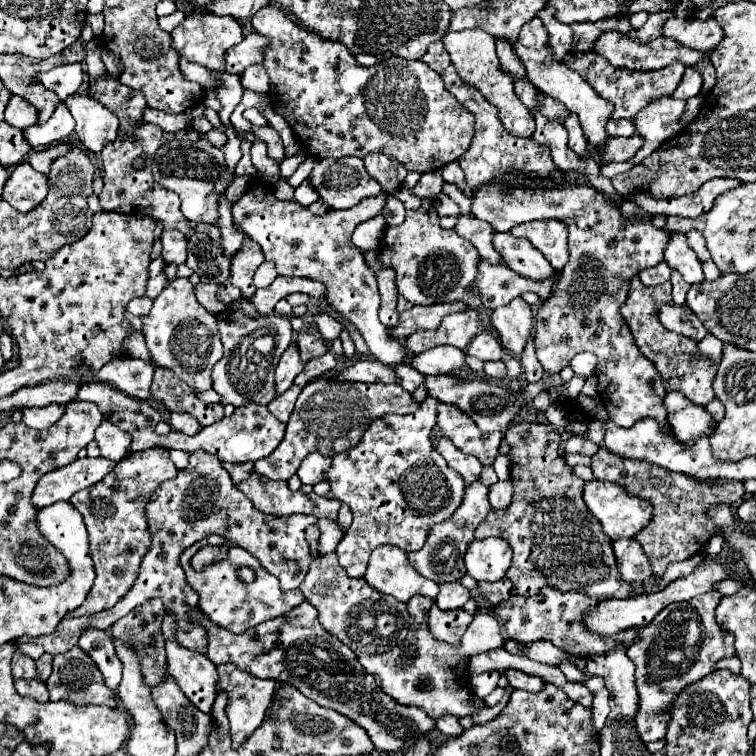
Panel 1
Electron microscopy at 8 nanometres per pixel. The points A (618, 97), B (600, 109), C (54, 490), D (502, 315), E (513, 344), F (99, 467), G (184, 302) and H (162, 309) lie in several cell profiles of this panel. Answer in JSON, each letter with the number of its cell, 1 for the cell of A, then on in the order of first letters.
{"A":1,"B":2,"C":3,"D":4,"E":4,"F":3,"G":5,"H":5}

